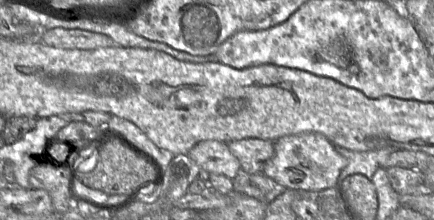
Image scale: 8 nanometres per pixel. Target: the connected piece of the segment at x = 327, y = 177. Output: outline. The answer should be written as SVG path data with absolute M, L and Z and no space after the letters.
M317 132L281 137L274 142L274 154L265 164L262 173L286 189L320 191L335 187L340 171L347 164L336 146Z

